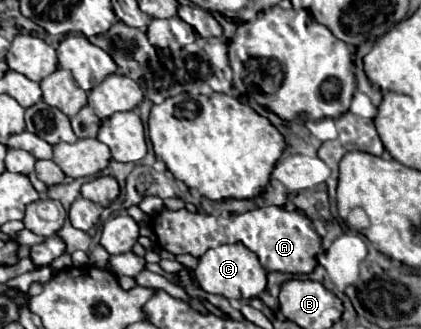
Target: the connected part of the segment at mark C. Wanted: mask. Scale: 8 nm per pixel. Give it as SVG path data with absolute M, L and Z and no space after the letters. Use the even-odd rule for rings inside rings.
M243 243L209 249L203 257L199 257L195 275L205 293L223 295L227 299L251 299L257 297L267 287L267 271L261 267L257 255L249 251Z

